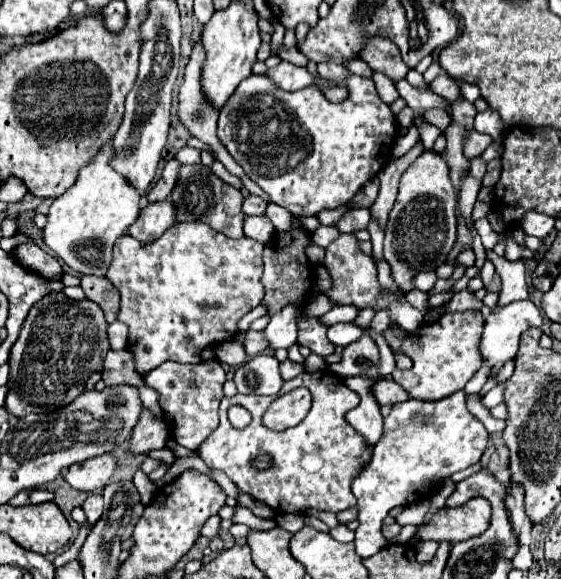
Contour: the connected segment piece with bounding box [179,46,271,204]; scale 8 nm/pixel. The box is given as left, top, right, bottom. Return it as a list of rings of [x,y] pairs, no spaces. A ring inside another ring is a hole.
[[[197,46],[197,48],[193,48],[193,54],[191,54],[191,60],[189,60],[189,64],[187,64],[187,68],[185,68],[185,82],[183,82],[183,86],[181,86],[181,94],[179,94],[179,118],[181,118],[181,122],[185,124],[185,128],[195,136],[195,138],[199,138],[199,140],[203,140],[203,142],[207,142],[213,150],[215,150],[215,156],[223,162],[223,166],[231,172],[231,174],[235,174],[235,176],[239,176],[243,182],[245,182],[245,188],[251,192],[251,194],[257,194],[257,196],[261,196],[267,204],[271,202],[271,198],[255,184],[255,182],[251,182],[249,180],[249,176],[245,176],[245,172],[243,172],[243,168],[229,156],[229,152],[225,152],[225,148],[221,148],[221,142],[217,140],[217,110],[215,108],[211,108],[207,102],[205,102],[205,98],[201,96],[201,86],[199,86],[199,72],[201,72],[201,60],[203,60],[205,56],[203,56],[203,52],[201,52],[201,48]]]

